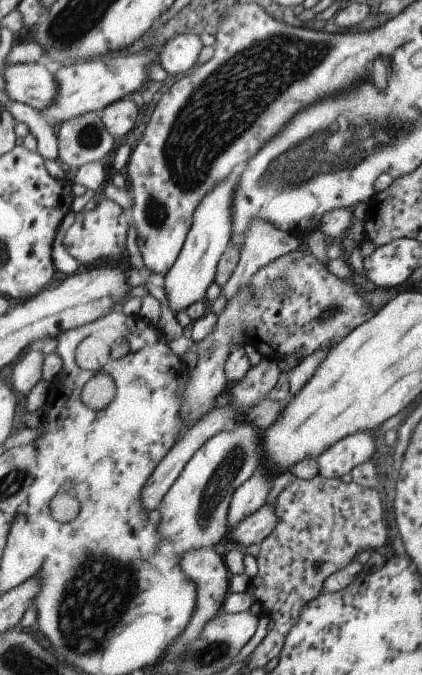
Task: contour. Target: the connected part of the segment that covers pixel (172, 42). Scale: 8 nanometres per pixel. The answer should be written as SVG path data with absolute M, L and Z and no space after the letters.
M177 33L167 39L160 50L160 64L169 74L194 70L195 62L203 50L203 42L197 34Z

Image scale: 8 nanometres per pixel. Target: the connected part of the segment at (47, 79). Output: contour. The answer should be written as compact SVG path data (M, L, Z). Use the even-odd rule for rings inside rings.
M43 62L19 63L9 65L2 73L6 82L4 93L12 101L40 111L54 103L58 82L51 66Z

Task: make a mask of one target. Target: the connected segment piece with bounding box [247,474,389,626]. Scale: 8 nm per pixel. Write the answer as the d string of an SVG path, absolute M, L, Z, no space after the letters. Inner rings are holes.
M317 475L315 478L296 478L277 496L275 506L280 516L279 524L269 538L260 545L256 562L258 574L250 580L247 593L252 594L256 606L263 612L273 612L277 622L277 602L281 622L287 618L287 626L291 624L291 616L295 614L295 626L302 617L303 609L325 592L325 580L343 570L356 560L360 551L374 551L387 544L387 523L385 508L381 499L381 489L370 489L355 482L345 484L339 477ZM285 602L291 604L289 612L285 612Z

